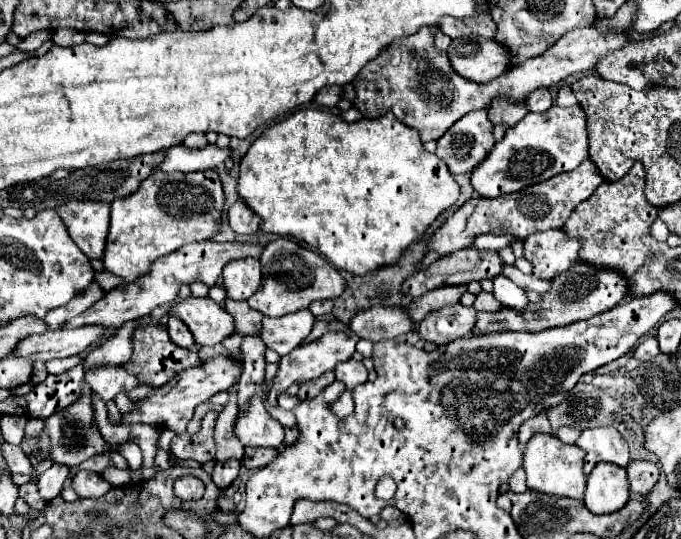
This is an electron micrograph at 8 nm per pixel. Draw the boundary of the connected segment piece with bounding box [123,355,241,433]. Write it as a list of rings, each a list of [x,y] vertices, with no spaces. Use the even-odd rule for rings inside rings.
[[[215,355],[209,361],[201,363],[199,367],[179,373],[179,377],[173,377],[167,385],[153,389],[145,401],[137,401],[139,411],[131,415],[123,415],[123,425],[147,423],[147,425],[155,425],[161,429],[165,427],[173,429],[175,433],[183,433],[187,429],[187,423],[193,417],[195,405],[207,401],[211,395],[219,391],[227,391],[231,385],[237,383],[239,373],[241,373],[241,363],[233,361],[229,355]]]

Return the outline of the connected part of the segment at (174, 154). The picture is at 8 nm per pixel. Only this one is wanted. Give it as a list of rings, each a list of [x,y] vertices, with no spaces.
[[[175,145],[175,149],[165,149],[167,157],[161,171],[205,171],[215,169],[219,163],[223,163],[227,157],[231,157],[235,149],[233,147],[219,147],[219,145],[207,145],[203,149],[189,149],[185,145]]]

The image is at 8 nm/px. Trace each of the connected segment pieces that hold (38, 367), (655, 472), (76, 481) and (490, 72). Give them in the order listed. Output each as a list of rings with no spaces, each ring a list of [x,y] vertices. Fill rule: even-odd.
[[[35,361],[33,363],[33,377],[31,377],[31,381],[29,381],[29,385],[31,387],[35,387],[35,385],[39,385],[39,381],[45,381],[47,379],[47,369],[45,369],[45,363],[43,361]]]
[[[631,461],[627,465],[627,477],[631,485],[631,493],[647,495],[655,487],[659,479],[659,469],[655,463],[649,461]]]
[[[79,471],[75,473],[73,477],[73,485],[75,493],[81,497],[81,499],[97,499],[97,497],[103,497],[107,491],[111,491],[111,483],[105,481],[101,475],[97,473],[91,473],[91,471]]]
[[[479,35],[453,39],[449,45],[449,59],[459,75],[475,83],[487,83],[511,67],[509,49]]]

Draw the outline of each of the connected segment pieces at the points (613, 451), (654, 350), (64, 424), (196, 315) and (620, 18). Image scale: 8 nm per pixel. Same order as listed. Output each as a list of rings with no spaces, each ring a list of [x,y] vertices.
[[[615,427],[583,429],[575,445],[587,453],[585,455],[585,475],[589,475],[591,469],[599,461],[615,463],[619,467],[625,467],[629,463],[627,441],[621,437],[621,433]]]
[[[647,337],[647,339],[643,339],[639,345],[637,345],[637,349],[635,349],[635,357],[639,359],[639,361],[649,361],[649,359],[653,359],[653,357],[657,357],[661,351],[659,351],[659,343],[657,343],[657,339],[655,337]]]
[[[83,381],[81,393],[75,399],[75,403],[71,403],[63,411],[57,411],[57,413],[53,413],[51,417],[45,419],[45,431],[49,435],[49,455],[39,465],[35,465],[37,473],[47,471],[55,463],[77,467],[79,463],[83,463],[83,461],[87,461],[91,457],[115,451],[115,447],[111,443],[107,443],[103,439],[103,435],[99,433],[99,429],[93,425],[93,393],[91,393],[91,387],[87,385],[87,381]]]
[[[189,297],[179,301],[173,305],[171,313],[183,319],[199,345],[219,345],[235,333],[233,317],[219,303],[207,297]]]
[[[632,1],[624,3],[611,18],[596,18],[593,26],[596,26],[600,31],[605,32],[614,30],[615,32],[622,32],[630,26],[631,19],[635,15],[637,5]]]

